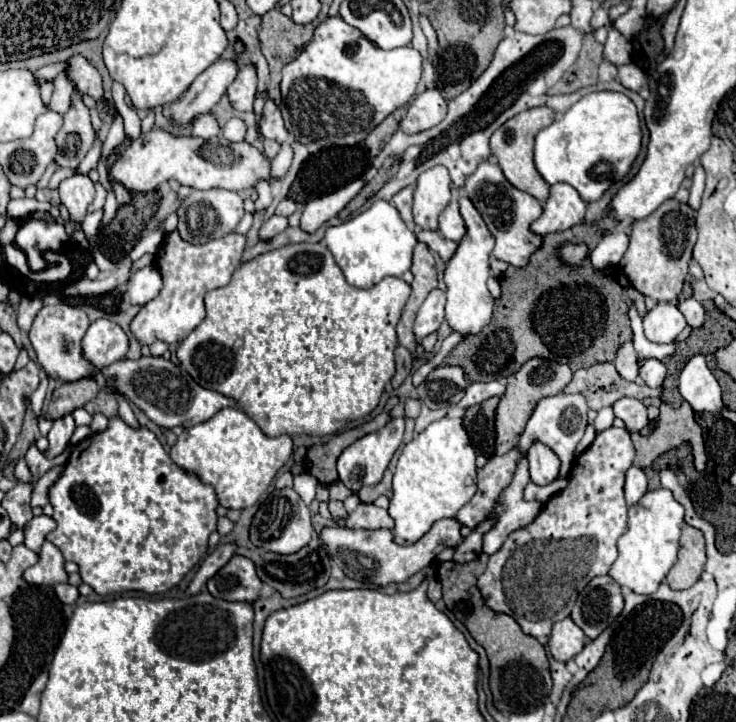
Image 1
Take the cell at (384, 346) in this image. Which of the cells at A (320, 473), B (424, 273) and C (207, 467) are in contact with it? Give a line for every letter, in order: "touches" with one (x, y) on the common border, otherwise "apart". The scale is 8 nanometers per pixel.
A: touches (336, 432)
B: touches (401, 313)
C: touches (260, 427)

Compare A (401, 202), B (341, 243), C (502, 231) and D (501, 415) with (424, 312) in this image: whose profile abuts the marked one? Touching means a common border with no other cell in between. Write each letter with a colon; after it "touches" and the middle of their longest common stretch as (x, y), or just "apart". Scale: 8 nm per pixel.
A: apart
B: apart
C: apart
D: apart

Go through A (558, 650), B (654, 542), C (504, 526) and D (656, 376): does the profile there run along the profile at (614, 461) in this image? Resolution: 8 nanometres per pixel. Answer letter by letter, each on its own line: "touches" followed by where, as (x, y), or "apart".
A: touches (557, 621)
B: touches (617, 539)
C: touches (517, 529)
D: apart

